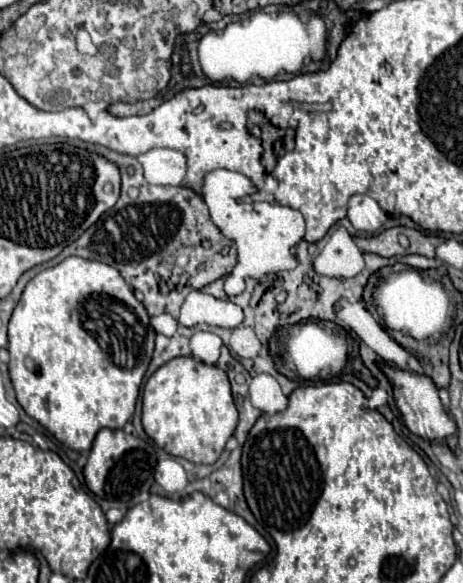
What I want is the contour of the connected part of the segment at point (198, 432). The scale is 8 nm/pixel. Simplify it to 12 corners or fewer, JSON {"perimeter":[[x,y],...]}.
{"perimeter":[[194,357],[144,384],[142,427],[212,465],[236,429],[228,377]]}

